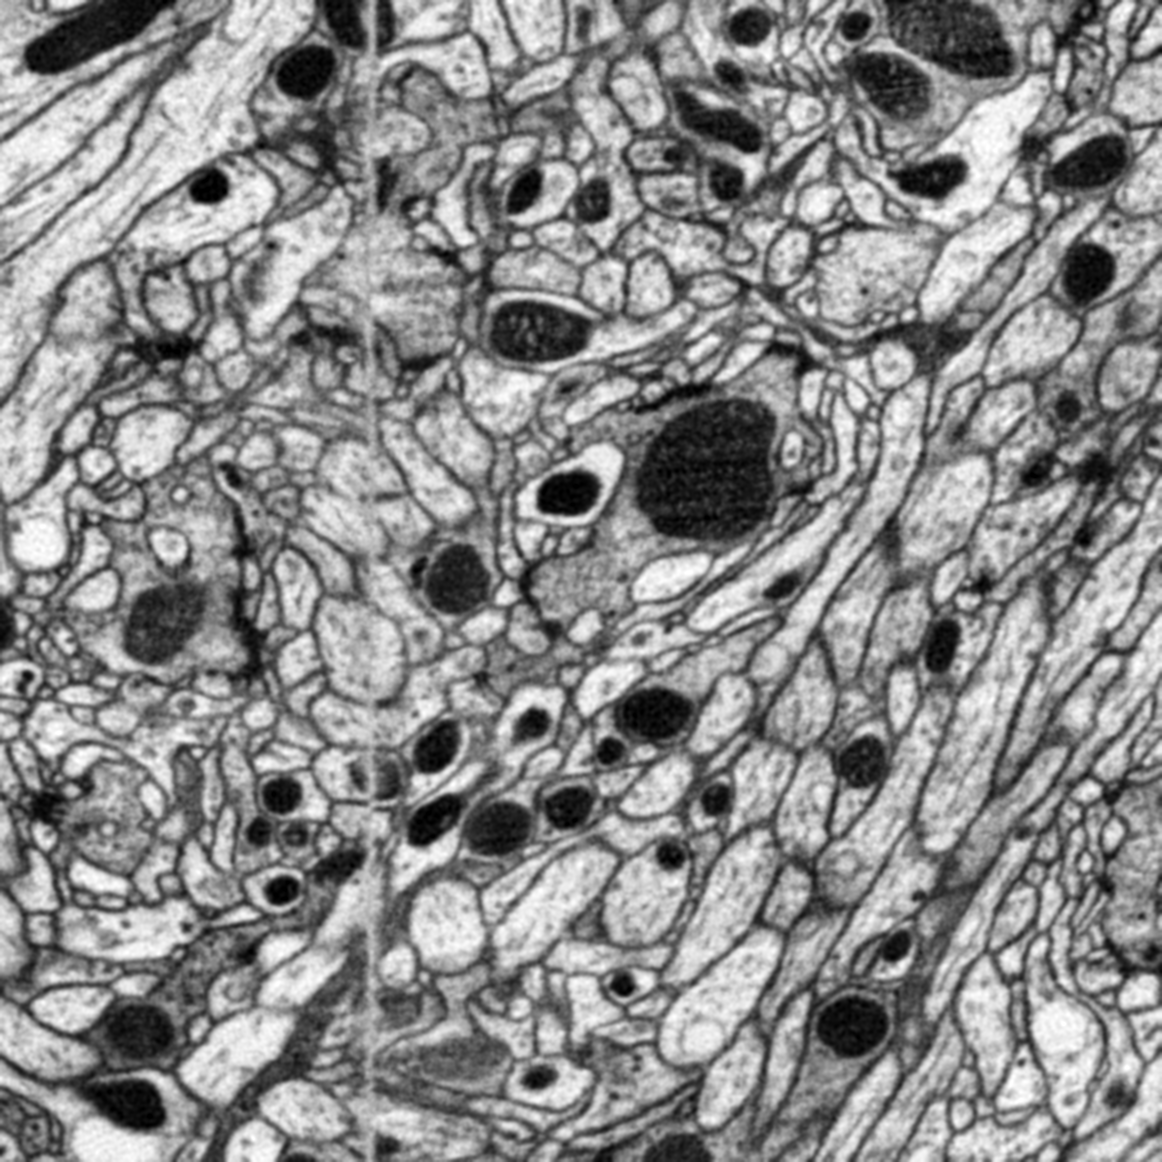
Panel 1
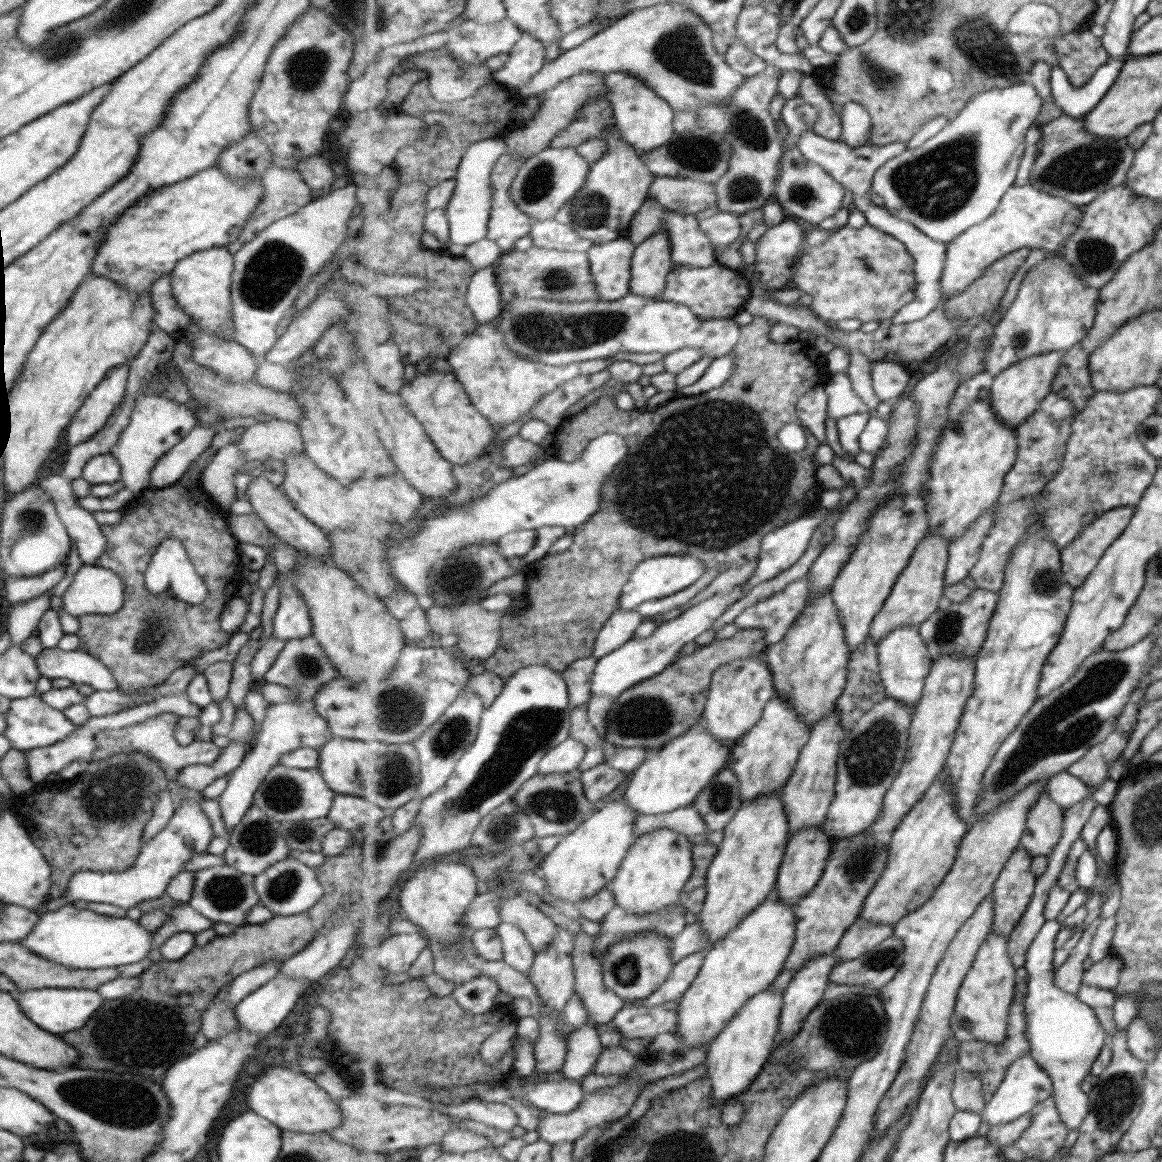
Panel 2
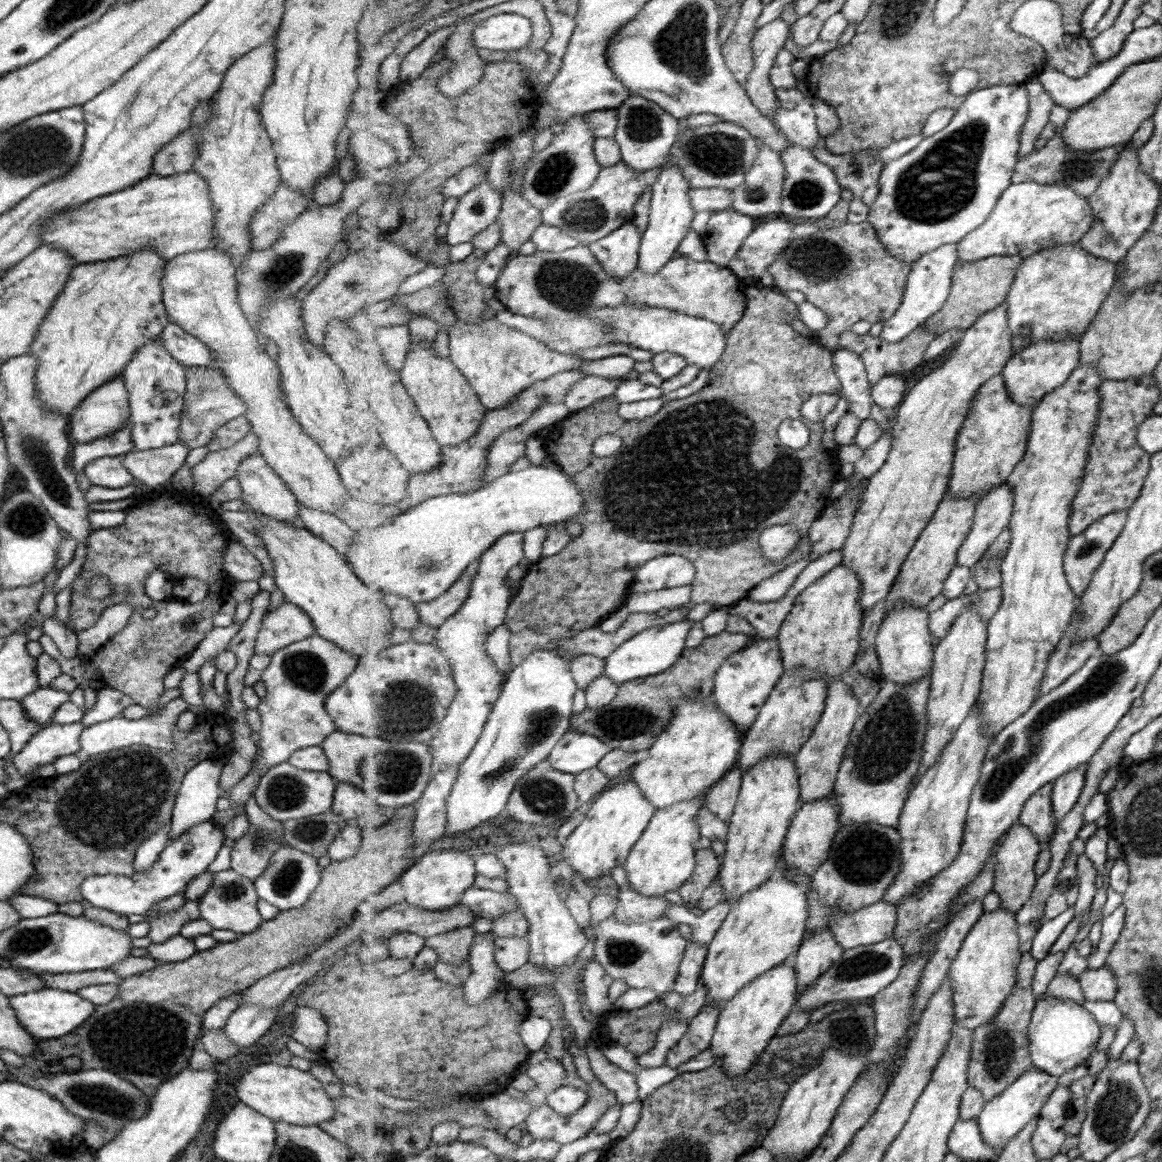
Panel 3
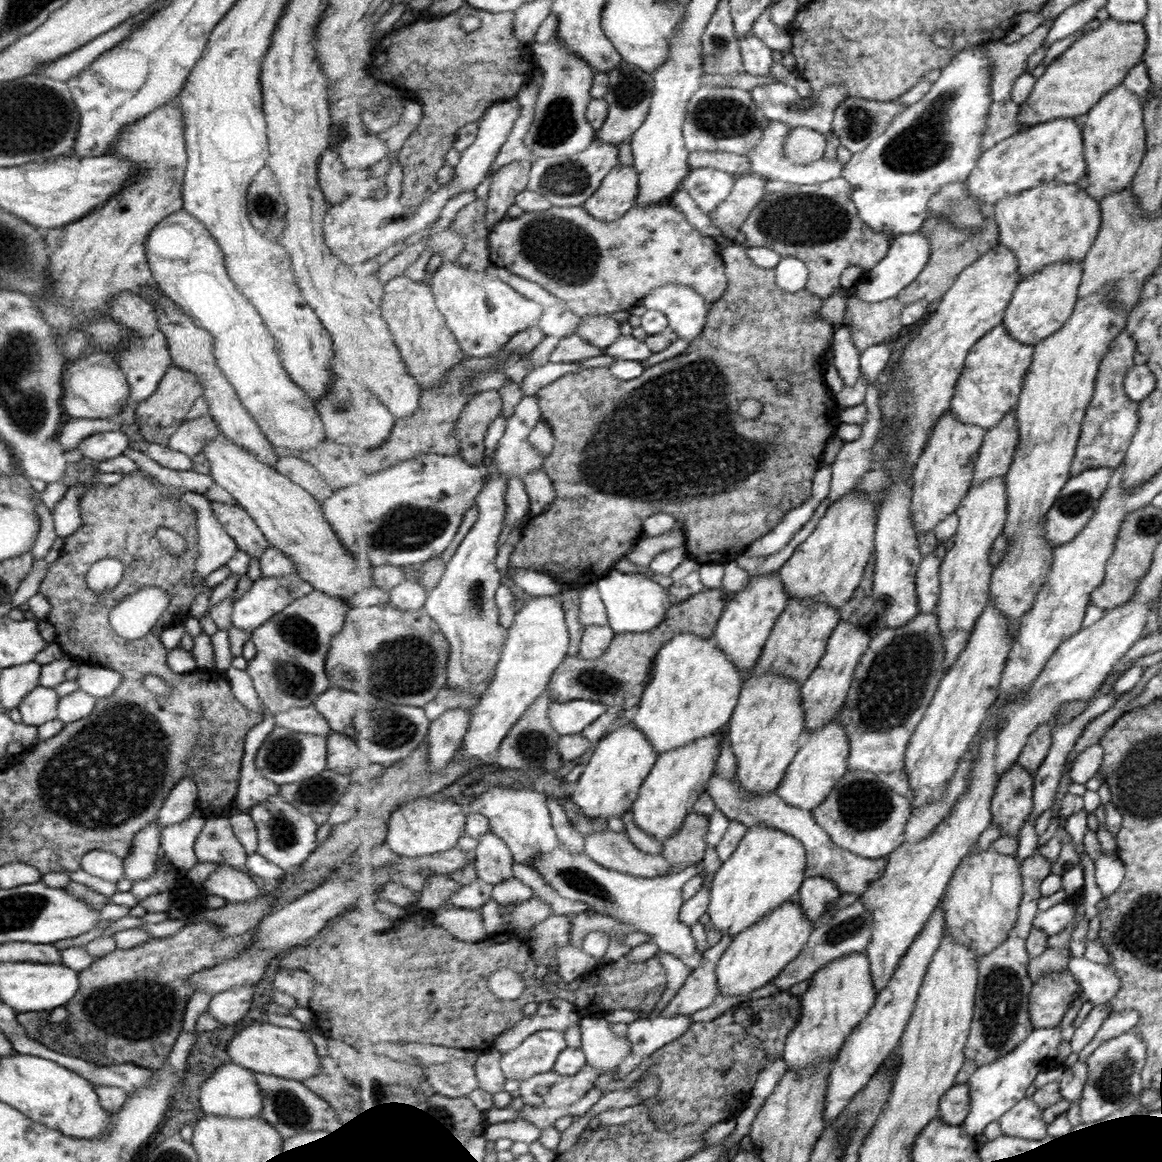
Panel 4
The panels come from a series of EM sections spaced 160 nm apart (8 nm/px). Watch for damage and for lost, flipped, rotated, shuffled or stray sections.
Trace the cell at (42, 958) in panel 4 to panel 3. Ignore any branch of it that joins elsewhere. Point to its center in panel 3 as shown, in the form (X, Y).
(12, 982)

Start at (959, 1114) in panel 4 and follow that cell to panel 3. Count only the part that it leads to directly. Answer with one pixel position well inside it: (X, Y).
(967, 1141)

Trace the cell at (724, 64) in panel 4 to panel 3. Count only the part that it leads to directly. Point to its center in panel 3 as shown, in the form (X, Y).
(738, 55)

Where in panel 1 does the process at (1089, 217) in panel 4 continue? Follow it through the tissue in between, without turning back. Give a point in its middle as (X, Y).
(1034, 341)

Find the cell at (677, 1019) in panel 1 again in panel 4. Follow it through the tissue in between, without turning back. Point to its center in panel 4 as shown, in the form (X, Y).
(770, 867)

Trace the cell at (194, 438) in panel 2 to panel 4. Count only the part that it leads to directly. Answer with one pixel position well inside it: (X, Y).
(71, 437)

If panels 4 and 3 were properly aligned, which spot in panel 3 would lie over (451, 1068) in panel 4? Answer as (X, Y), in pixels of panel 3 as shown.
(454, 1106)

